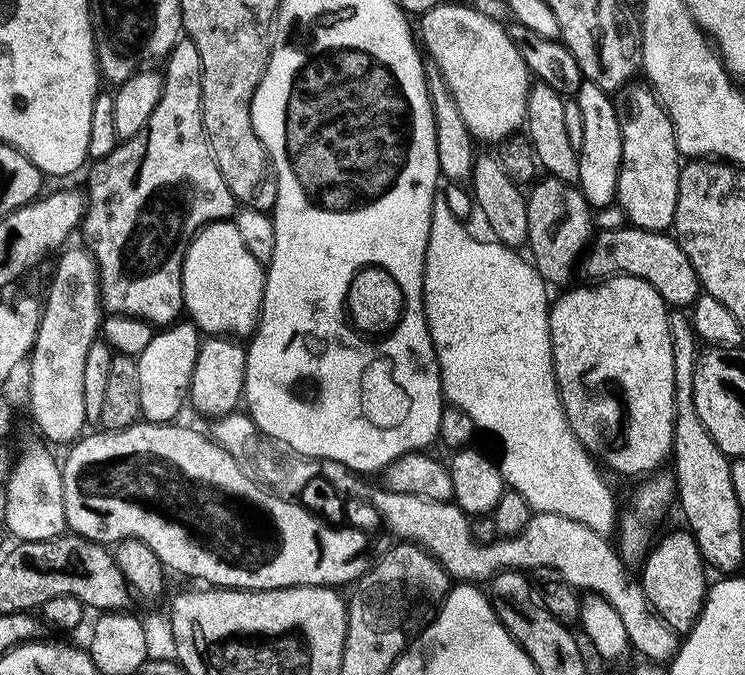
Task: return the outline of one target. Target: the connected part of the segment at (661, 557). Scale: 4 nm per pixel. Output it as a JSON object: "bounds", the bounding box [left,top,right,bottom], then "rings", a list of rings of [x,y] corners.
{"bounds":[638,530,710,633],"rings":[[[681,530],[670,532],[661,540],[659,537],[645,556],[639,572],[638,582],[644,587],[648,605],[673,632],[688,633],[696,625],[696,620],[704,609],[706,593],[710,587],[710,580],[704,577],[706,565],[692,533]]]}

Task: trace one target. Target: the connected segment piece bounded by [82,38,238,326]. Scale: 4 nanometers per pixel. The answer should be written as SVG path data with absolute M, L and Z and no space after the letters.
M187 38L177 40L176 45L167 54L162 64L164 89L162 98L158 98L158 106L154 106L154 114L150 114L148 125L139 136L125 140L117 144L116 149L106 158L95 161L87 169L88 188L86 187L86 199L88 209L84 212L82 233L83 243L86 245L93 258L96 259L96 267L100 270L100 302L105 313L113 316L133 316L139 320L145 320L153 326L167 326L175 324L181 319L184 312L184 287L182 286L182 270L184 269L184 255L188 249L188 243L195 238L207 224L215 224L218 220L228 220L237 211L238 205L234 194L230 194L230 186L226 186L226 178L222 178L222 170L218 170L218 162L208 145L208 139L204 133L204 115L202 114L202 58L198 55L198 46Z

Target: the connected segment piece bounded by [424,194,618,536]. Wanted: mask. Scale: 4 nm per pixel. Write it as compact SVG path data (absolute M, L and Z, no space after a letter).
M437 195L432 204L432 217L430 218L430 238L424 255L424 313L428 319L428 329L432 345L436 348L436 357L440 363L440 384L444 388L445 401L451 407L466 410L470 418L474 418L477 429L493 432L500 439L504 447L504 457L499 457L500 473L504 476L505 485L509 489L517 491L526 498L533 513L549 512L550 514L562 514L562 518L574 518L574 522L582 522L582 526L590 526L598 534L608 536L617 527L618 511L616 512L616 496L608 489L604 481L605 473L598 467L597 461L578 442L574 430L570 430L570 422L564 413L564 407L560 401L560 391L556 385L554 374L554 362L552 361L552 343L550 342L550 322L548 321L548 309L550 307L549 285L538 274L527 259L520 257L521 253L514 248L507 248L504 244L498 244L491 238L479 240L467 232L465 225L454 214L450 214L450 206L446 206L444 195Z

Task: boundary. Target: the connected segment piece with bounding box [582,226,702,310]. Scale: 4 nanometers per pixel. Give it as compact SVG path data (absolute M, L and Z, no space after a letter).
M631 226L605 232L597 231L587 249L582 268L596 276L592 278L623 275L642 278L650 282L654 290L658 290L665 304L676 310L691 309L702 295L700 279L694 266L690 266L690 258L686 258L686 250L682 250L675 235L668 232L651 232Z

